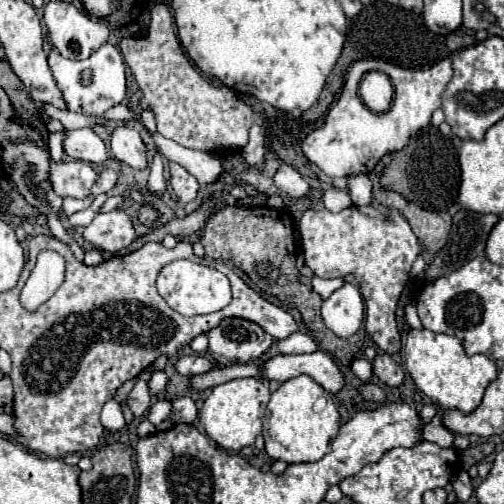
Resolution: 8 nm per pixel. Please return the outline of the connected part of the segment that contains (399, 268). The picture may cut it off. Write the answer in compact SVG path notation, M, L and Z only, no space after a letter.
M345 208L337 214L329 210L307 210L299 222L305 264L319 278L337 278L353 274L359 290L365 296L365 328L369 338L387 354L401 348L395 310L401 290L409 282L409 270L415 258L423 252L409 222L397 212L389 210L387 218L371 218L355 208Z

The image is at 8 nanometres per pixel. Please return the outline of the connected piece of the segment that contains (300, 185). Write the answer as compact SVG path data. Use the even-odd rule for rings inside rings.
M281 164L281 168L277 170L277 174L275 174L275 184L277 184L277 188L281 190L281 192L285 192L285 194L289 194L289 196L295 196L295 198L299 198L299 196L305 196L307 192L309 192L309 184L301 178L301 174L293 168L293 166L289 166L289 164Z

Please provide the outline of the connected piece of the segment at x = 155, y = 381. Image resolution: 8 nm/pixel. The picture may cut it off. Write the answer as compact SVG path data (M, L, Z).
M153 372L151 382L149 382L149 390L151 390L151 394L159 394L159 392L163 392L167 380L169 380L169 378L167 378L165 372Z

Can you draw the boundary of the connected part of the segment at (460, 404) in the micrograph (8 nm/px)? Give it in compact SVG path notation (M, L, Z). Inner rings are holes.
M427 328L409 330L405 342L405 366L411 378L415 380L415 386L425 396L437 402L443 410L459 408L465 414L473 412L481 404L485 388L497 376L495 360L487 358L485 354L467 356L461 338L449 334L437 334Z

